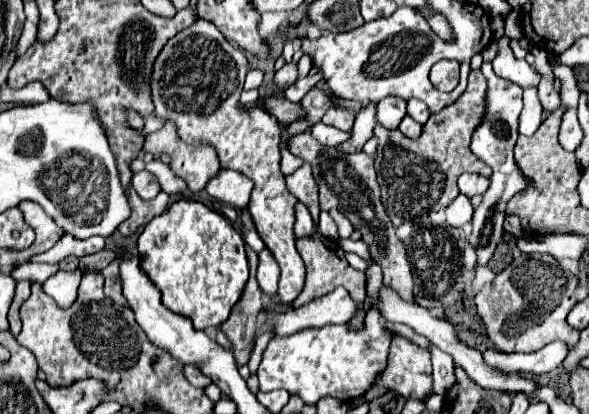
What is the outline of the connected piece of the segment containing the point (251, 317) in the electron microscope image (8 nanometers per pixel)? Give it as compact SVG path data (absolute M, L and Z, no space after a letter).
M246 246L248 262L250 262L250 280L244 288L244 294L240 302L232 308L230 318L222 324L222 332L232 340L234 344L234 356L238 366L246 364L250 358L250 350L254 344L254 336L258 330L258 312L264 308L262 302L262 290L256 282L256 266L258 266L258 254Z

